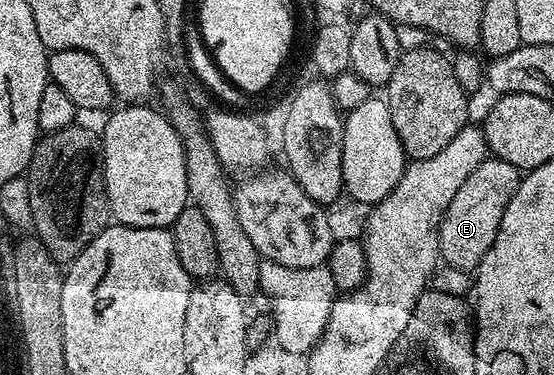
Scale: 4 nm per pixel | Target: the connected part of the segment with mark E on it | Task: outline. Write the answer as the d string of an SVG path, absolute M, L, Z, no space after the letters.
M487 158L456 190L456 198L448 206L442 219L438 235L438 251L441 259L451 268L477 269L478 264L488 254L492 242L496 242L496 230L500 230L500 218L516 194L520 170L508 162L497 158Z

